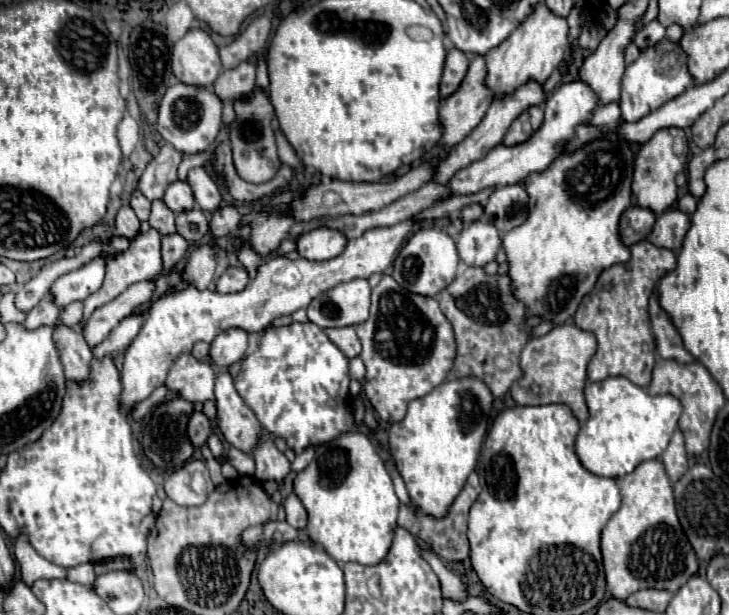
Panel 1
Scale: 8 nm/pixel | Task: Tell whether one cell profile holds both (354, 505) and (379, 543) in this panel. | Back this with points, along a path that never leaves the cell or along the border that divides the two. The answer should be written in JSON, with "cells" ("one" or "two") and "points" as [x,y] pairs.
{"cells":"one","points":[[362,524]]}

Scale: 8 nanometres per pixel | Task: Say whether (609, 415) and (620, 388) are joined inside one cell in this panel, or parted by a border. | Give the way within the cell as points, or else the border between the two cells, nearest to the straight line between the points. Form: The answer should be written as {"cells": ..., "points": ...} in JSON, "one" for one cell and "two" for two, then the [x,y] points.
{"cells":"one","points":[[604,403]]}

